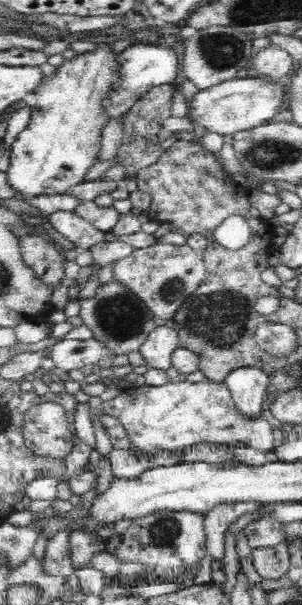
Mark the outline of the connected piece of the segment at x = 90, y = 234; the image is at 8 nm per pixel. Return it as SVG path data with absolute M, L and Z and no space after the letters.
M57 210L48 215L53 228L79 250L87 249L104 240L104 231L74 211Z

